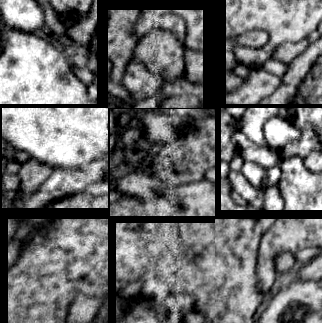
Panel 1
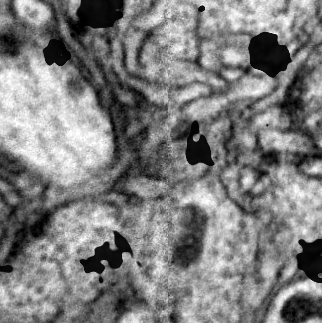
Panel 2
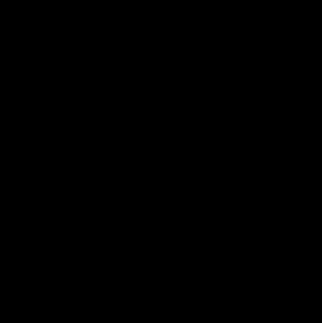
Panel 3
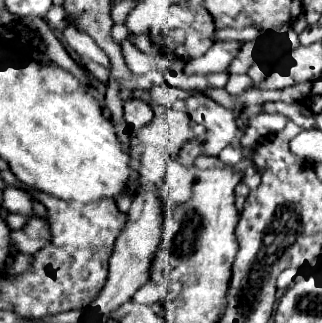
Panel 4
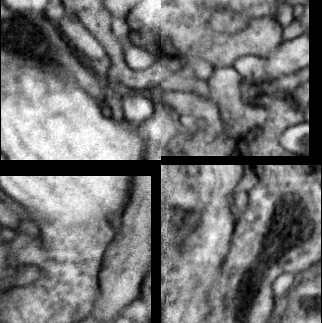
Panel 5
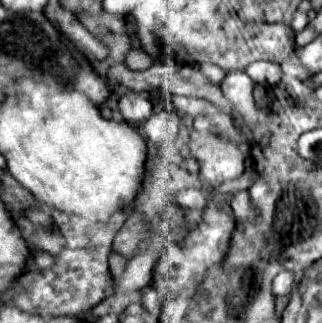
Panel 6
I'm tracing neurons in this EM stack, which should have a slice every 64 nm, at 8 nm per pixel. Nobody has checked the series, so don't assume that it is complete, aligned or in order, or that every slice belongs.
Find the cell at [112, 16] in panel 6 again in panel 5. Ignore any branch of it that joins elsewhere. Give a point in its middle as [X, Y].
[121, 27]

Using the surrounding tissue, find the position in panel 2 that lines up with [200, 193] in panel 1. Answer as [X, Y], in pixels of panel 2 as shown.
[198, 193]

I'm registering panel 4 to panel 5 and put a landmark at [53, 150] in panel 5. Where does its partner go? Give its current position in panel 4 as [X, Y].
[53, 152]

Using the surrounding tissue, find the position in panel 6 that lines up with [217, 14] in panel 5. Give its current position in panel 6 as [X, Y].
[230, 20]

